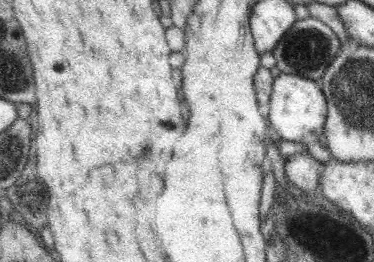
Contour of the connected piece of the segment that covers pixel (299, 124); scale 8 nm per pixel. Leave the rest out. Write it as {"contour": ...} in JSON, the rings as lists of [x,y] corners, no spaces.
{"contour":[[[275,72],[272,78],[272,92],[269,101],[268,123],[274,129],[274,138],[301,142],[311,157],[321,163],[331,159],[330,151],[319,144],[326,116],[325,95],[312,79],[283,72]]]}

